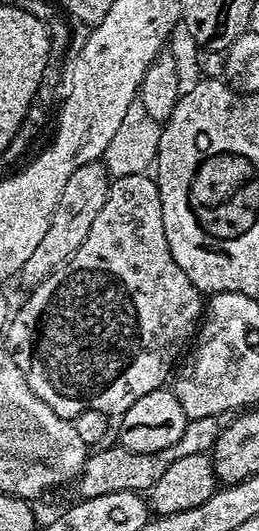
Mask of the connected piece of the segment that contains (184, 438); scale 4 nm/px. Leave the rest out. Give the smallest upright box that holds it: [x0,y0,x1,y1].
[78,415,226,498]

